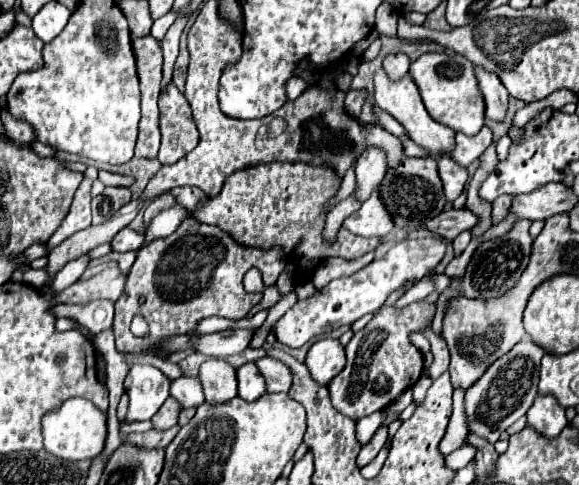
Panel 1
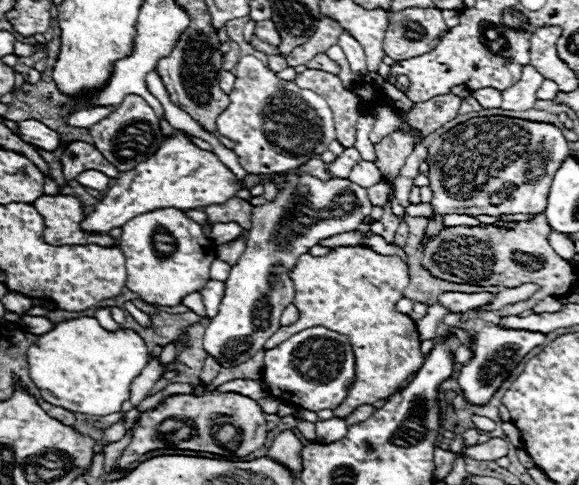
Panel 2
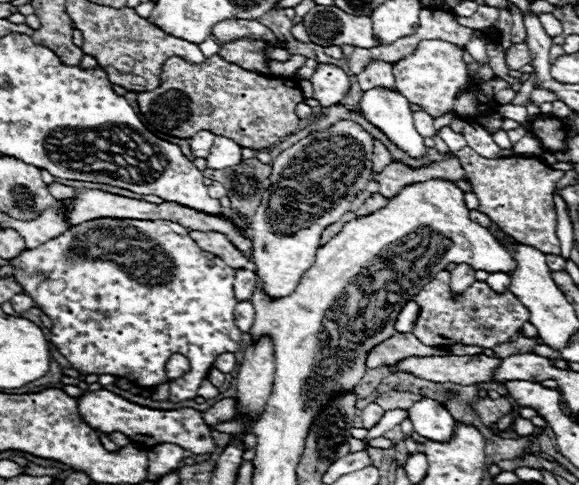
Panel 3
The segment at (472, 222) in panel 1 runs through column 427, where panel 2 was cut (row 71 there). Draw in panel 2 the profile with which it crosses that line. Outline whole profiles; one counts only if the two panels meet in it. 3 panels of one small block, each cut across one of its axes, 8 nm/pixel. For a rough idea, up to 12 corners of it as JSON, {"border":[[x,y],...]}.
{"border":[[228,70],[218,74],[220,88],[224,94],[232,92],[232,86],[236,82],[236,76]]}

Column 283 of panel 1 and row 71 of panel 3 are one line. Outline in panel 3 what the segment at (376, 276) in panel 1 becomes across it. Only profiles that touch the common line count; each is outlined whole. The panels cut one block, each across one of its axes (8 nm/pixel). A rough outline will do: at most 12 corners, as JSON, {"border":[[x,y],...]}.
{"border":[[318,64],[310,82],[322,108],[338,104],[350,88],[346,72]]}

